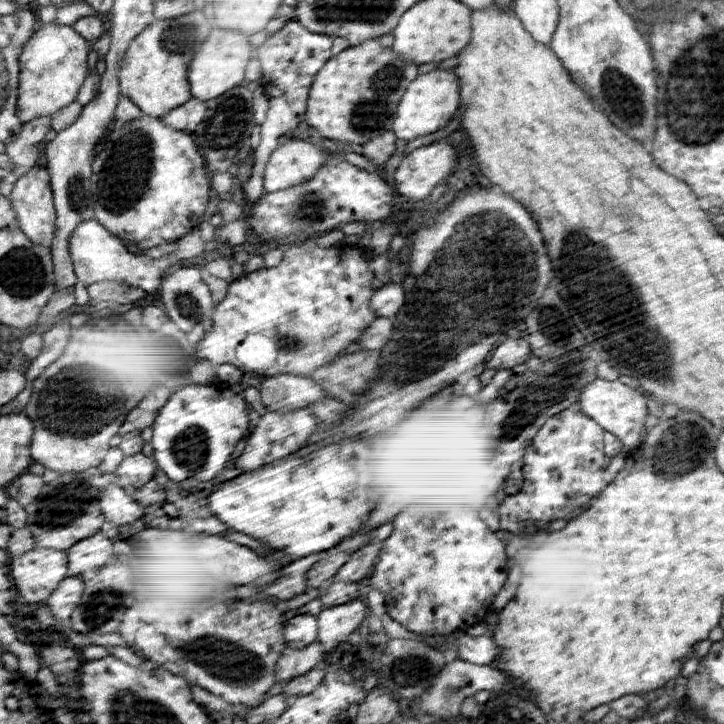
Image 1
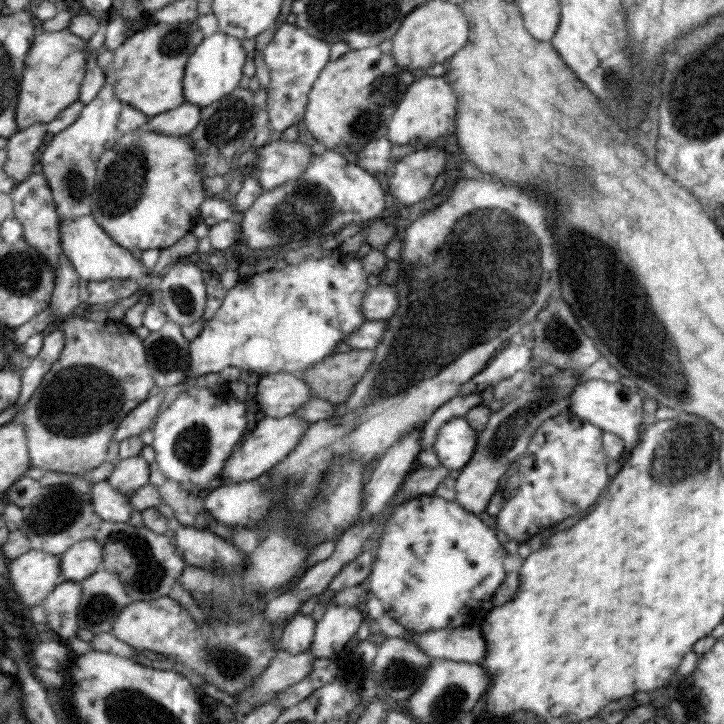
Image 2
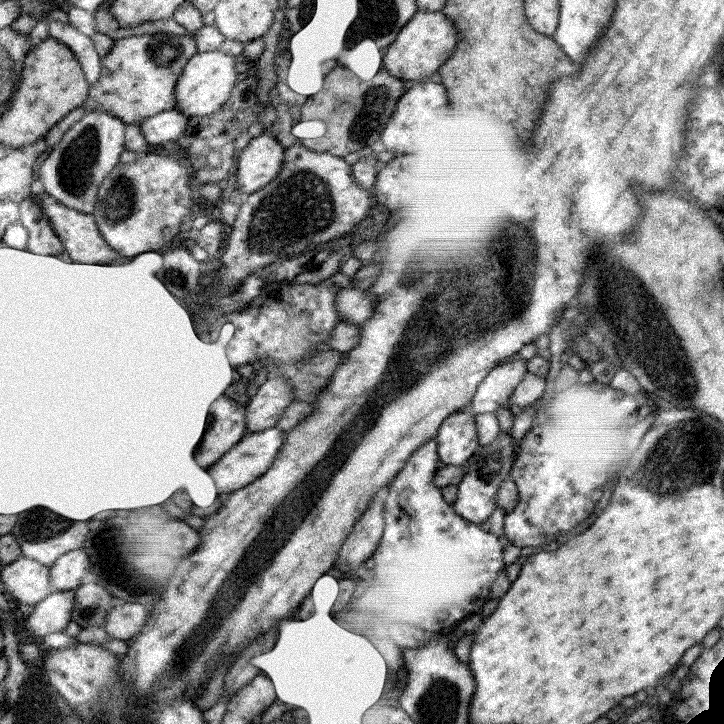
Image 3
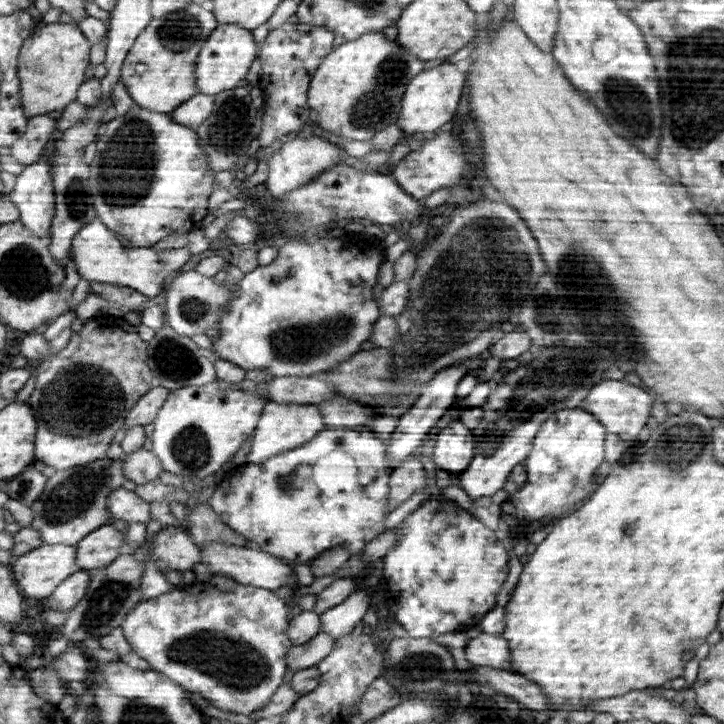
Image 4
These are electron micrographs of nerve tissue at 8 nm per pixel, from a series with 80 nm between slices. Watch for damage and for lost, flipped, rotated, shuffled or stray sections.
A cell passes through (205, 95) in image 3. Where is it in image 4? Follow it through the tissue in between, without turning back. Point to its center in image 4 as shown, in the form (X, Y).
(230, 51)

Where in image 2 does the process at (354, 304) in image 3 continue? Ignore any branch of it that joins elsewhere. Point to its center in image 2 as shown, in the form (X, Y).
(381, 303)

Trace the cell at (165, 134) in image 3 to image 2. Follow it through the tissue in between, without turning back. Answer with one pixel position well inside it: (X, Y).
(181, 122)

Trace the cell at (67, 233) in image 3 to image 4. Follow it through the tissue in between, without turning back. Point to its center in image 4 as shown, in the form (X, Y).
(98, 256)

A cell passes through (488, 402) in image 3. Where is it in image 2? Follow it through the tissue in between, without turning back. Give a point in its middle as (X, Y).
(513, 360)

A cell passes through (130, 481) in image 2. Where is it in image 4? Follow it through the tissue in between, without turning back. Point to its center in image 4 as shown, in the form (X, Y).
(143, 467)

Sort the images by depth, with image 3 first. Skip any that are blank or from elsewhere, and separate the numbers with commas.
3, 2, 1, 4

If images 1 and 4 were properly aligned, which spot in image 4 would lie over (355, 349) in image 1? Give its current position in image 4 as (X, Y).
(355, 349)

